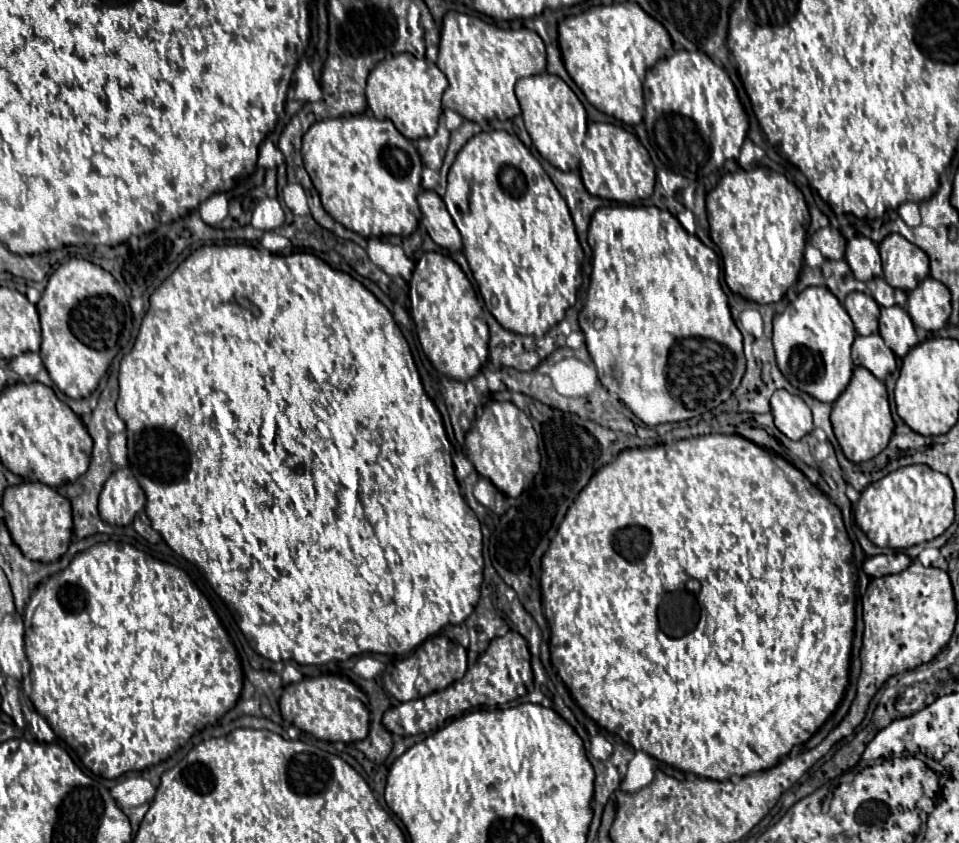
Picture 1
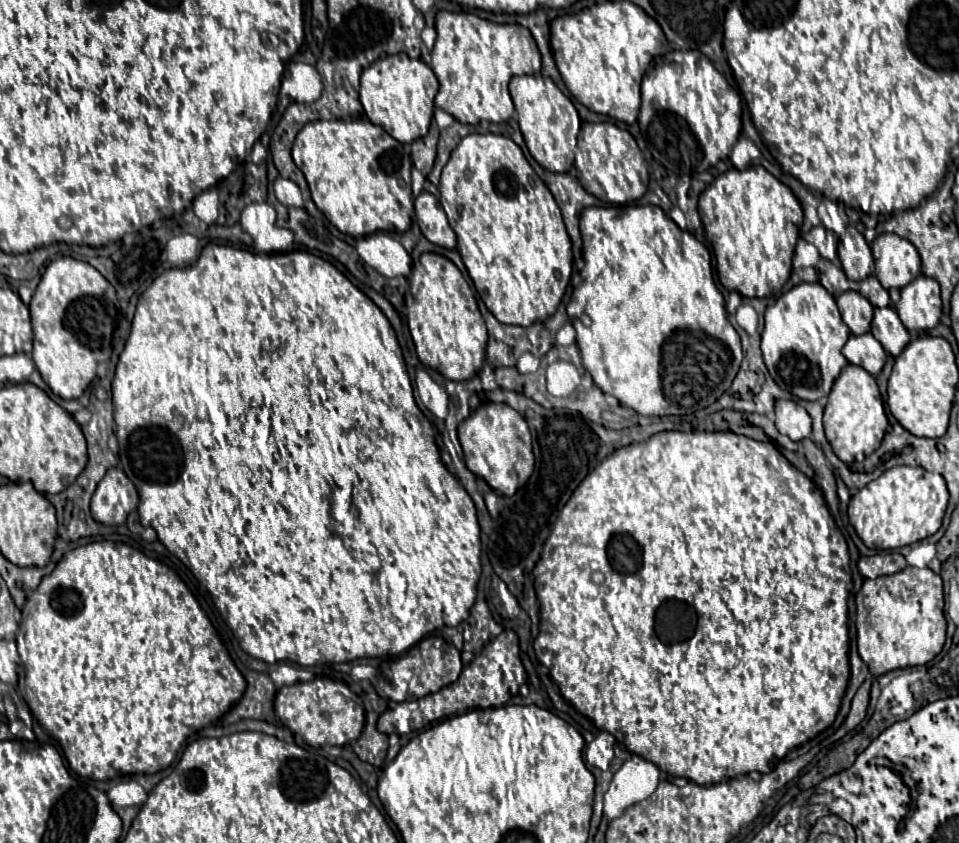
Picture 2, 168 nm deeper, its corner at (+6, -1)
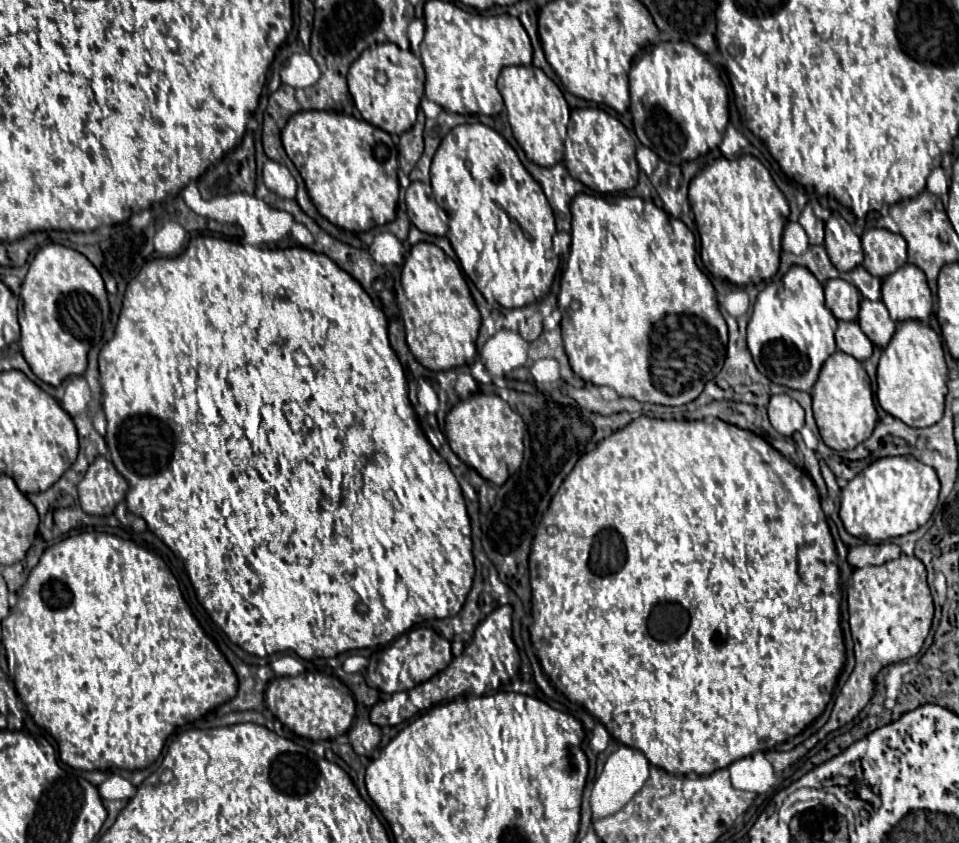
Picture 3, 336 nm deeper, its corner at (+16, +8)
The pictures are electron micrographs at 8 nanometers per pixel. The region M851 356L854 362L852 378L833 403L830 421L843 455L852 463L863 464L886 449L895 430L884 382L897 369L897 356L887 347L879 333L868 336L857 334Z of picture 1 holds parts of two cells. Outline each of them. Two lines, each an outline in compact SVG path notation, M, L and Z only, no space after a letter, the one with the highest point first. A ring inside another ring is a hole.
M879 333L868 336L857 334L851 356L854 366L866 367L883 382L897 369L897 356L887 347Z
M854 366L848 386L833 403L830 421L843 455L852 463L863 464L886 449L895 424L886 385L866 367Z

